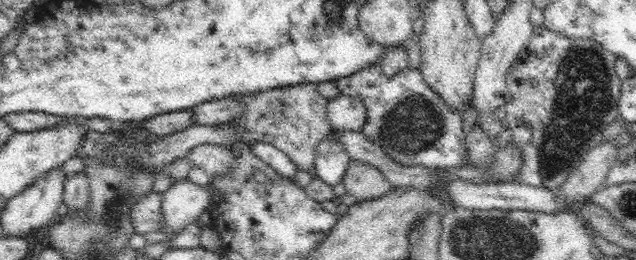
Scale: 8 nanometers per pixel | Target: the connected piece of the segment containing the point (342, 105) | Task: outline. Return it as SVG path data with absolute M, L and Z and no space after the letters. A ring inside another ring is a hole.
M340 94L338 98L328 99L327 120L335 130L360 131L366 122L366 108L358 98Z

